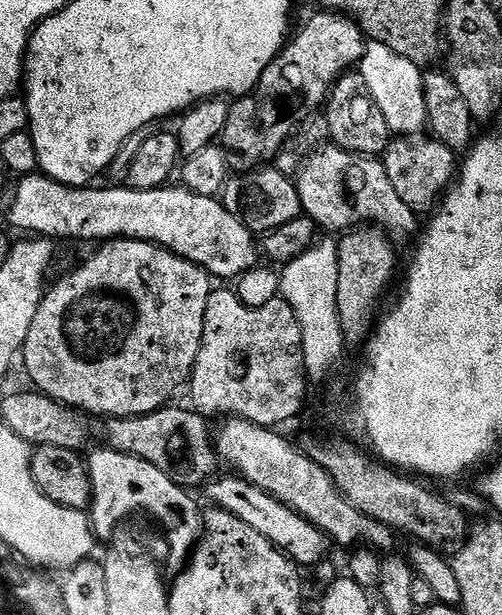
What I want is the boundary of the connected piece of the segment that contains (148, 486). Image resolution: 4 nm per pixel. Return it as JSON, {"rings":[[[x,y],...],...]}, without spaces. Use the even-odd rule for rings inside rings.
{"rings":[[[101,447],[92,454],[87,454],[88,474],[92,484],[92,503],[90,520],[92,532],[97,538],[111,538],[121,528],[127,517],[135,513],[145,513],[148,517],[160,521],[164,528],[164,537],[168,540],[168,561],[180,567],[189,560],[196,548],[202,528],[202,509],[196,506],[189,490],[179,485],[170,475],[158,471],[154,463],[146,463],[146,459],[138,459],[134,455],[126,455],[117,449]]]}

